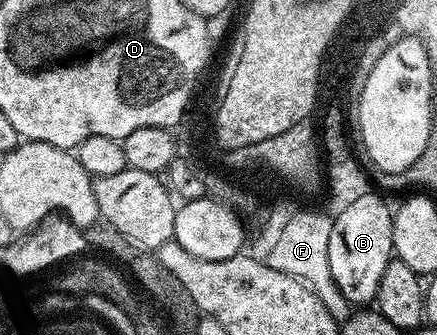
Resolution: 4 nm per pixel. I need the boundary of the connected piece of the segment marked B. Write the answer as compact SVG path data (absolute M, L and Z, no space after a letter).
M376 192L359 197L350 208L346 208L341 214L335 215L332 219L329 238L329 262L330 273L334 283L342 292L342 296L351 303L353 307L360 308L371 303L378 292L378 284L382 280L382 272L386 264L392 261L394 251L392 249L392 215L393 211L379 198L381 195Z

